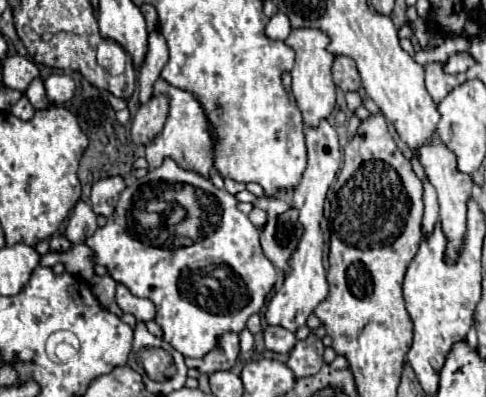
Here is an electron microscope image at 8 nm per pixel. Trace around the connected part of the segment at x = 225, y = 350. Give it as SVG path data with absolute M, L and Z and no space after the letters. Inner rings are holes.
M225 332L221 334L217 348L213 348L203 358L197 358L197 360L187 358L185 362L189 368L197 368L199 372L213 374L217 370L231 370L237 356L239 356L239 338L235 332Z

